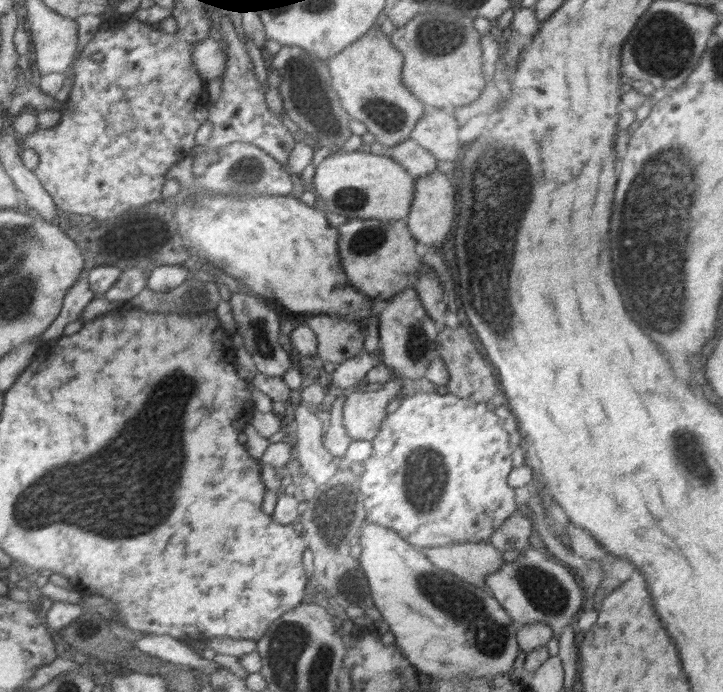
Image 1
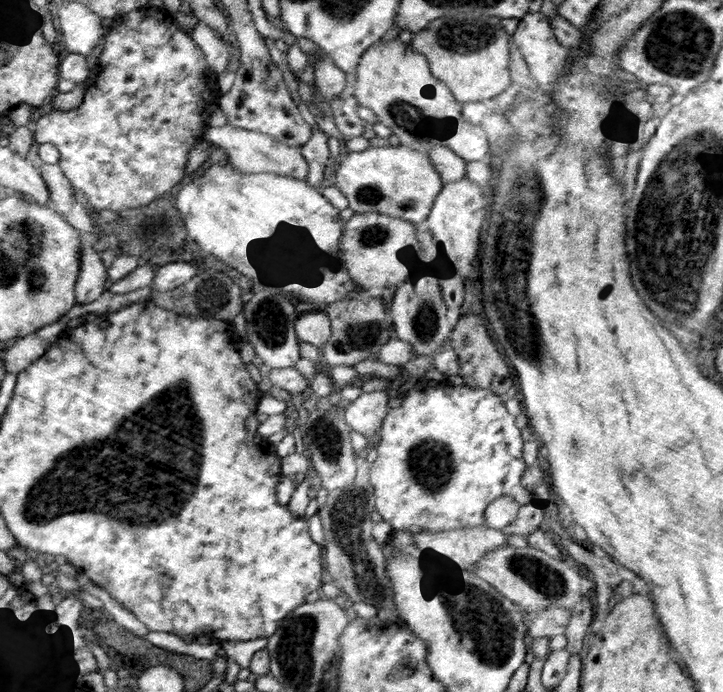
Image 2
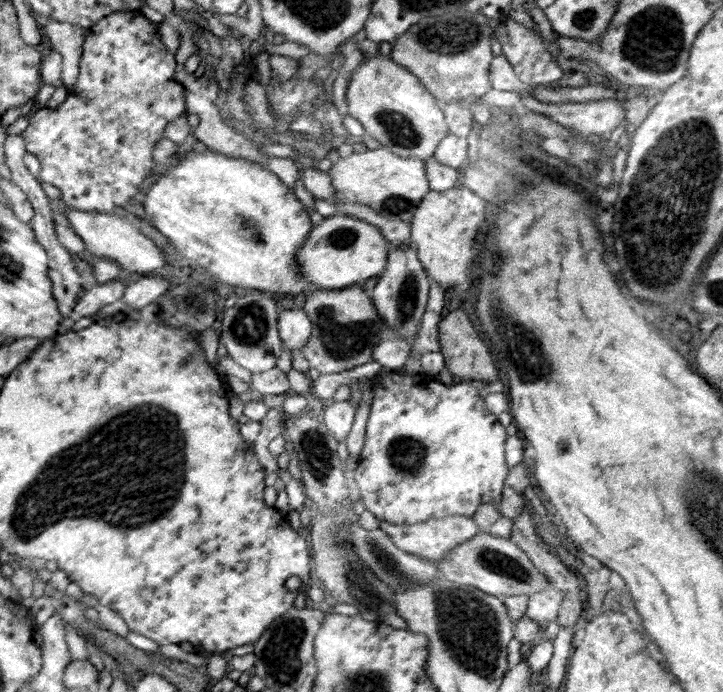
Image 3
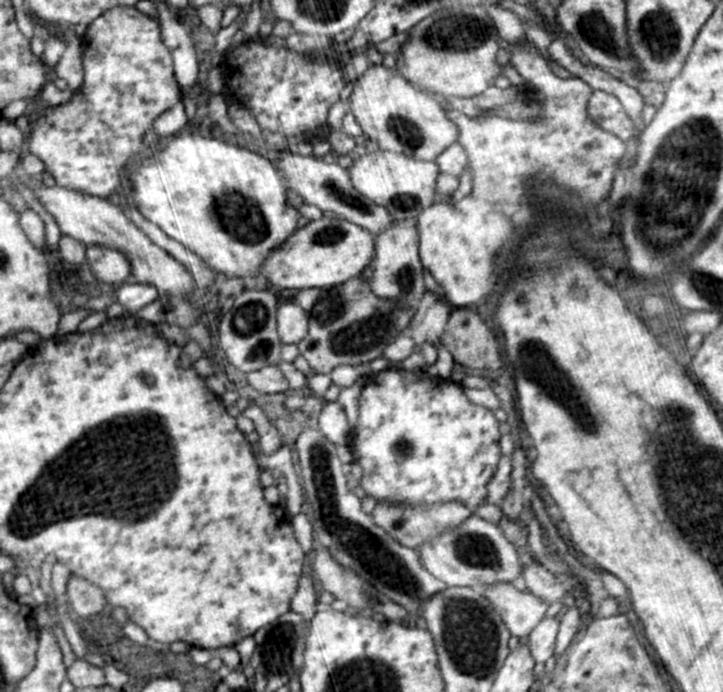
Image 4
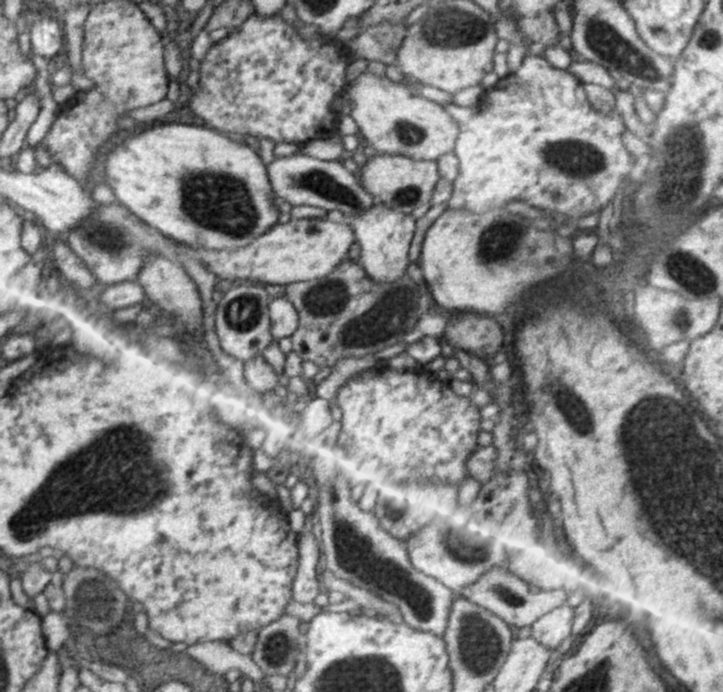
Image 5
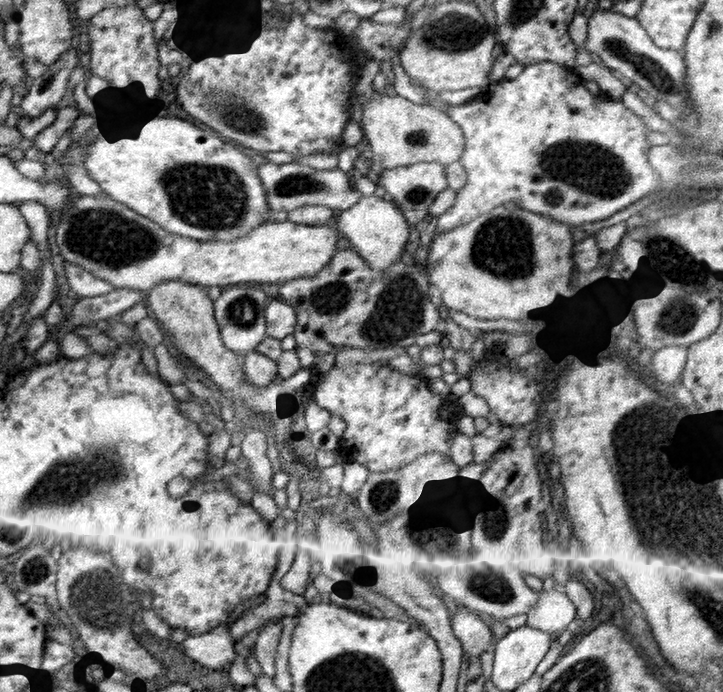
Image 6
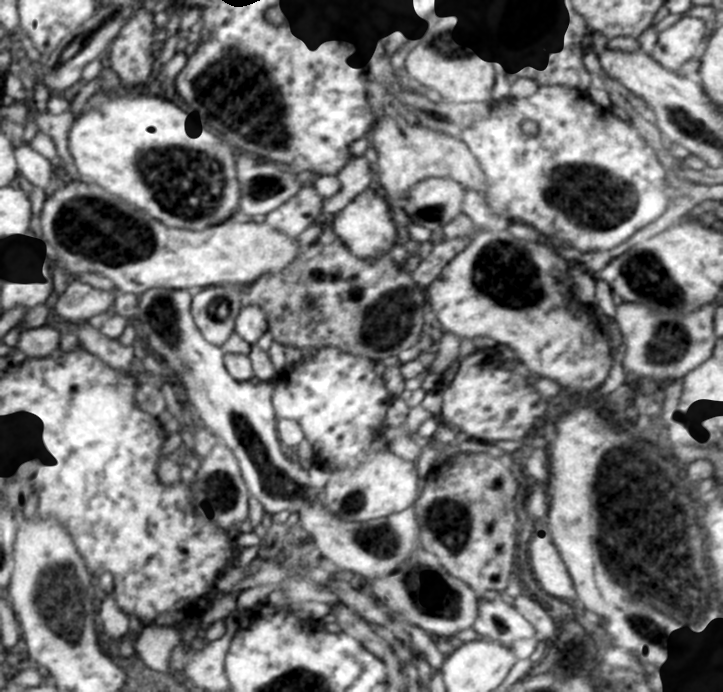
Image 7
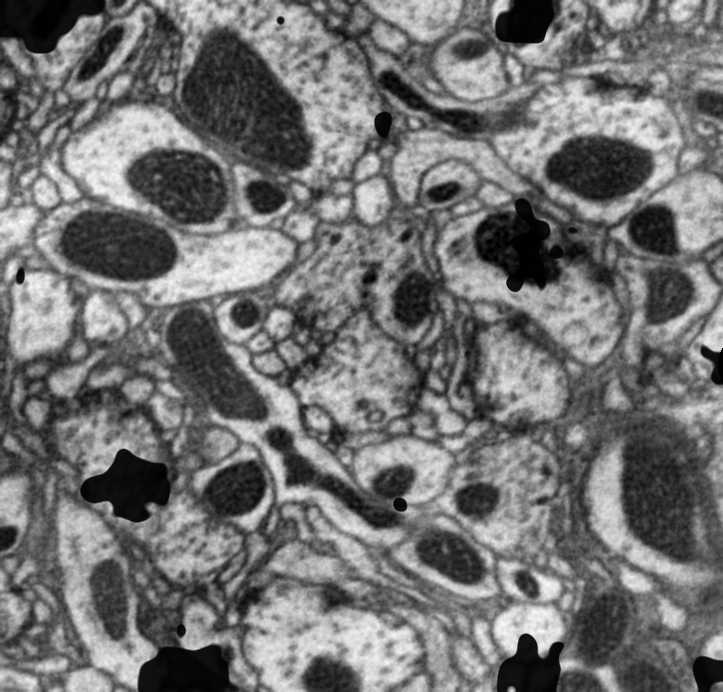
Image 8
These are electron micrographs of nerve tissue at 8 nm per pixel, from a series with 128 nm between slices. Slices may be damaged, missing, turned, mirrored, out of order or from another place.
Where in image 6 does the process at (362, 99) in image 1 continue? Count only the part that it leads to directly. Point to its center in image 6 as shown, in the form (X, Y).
(400, 134)

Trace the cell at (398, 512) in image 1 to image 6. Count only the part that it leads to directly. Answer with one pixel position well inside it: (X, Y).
(392, 419)

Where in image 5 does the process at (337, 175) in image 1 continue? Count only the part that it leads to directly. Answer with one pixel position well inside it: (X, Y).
(403, 184)

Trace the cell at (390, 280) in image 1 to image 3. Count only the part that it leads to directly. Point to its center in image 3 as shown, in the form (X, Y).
(343, 252)

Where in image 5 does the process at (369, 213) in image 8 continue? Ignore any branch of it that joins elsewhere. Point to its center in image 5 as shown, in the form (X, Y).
(385, 235)

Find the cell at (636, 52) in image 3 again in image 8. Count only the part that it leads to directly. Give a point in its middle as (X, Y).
(688, 2)

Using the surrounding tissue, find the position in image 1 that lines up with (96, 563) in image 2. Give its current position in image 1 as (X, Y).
(84, 572)

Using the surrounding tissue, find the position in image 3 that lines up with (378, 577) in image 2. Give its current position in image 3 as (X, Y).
(366, 581)

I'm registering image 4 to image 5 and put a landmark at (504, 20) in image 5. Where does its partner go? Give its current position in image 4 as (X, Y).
(510, 23)

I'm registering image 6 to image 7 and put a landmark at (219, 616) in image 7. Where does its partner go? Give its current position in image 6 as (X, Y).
(264, 605)

